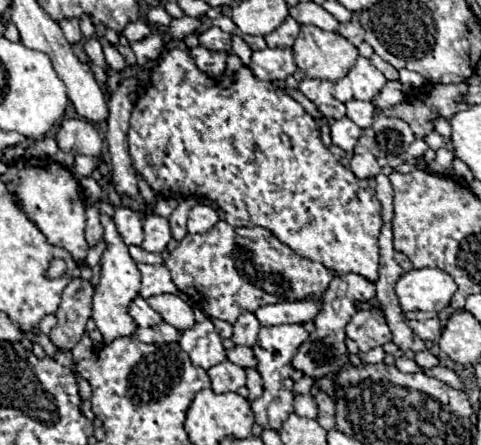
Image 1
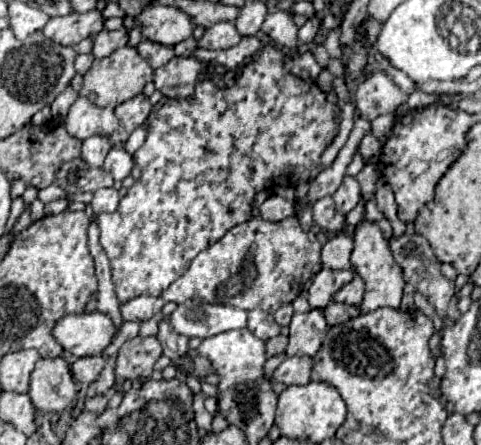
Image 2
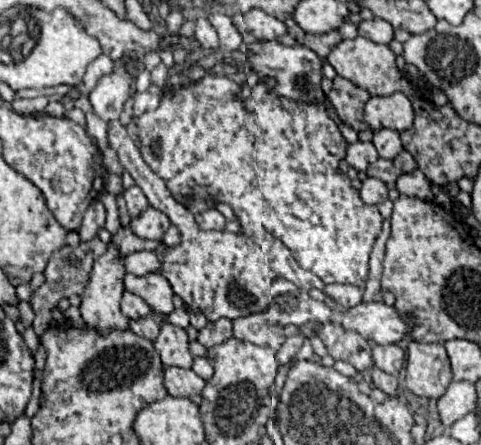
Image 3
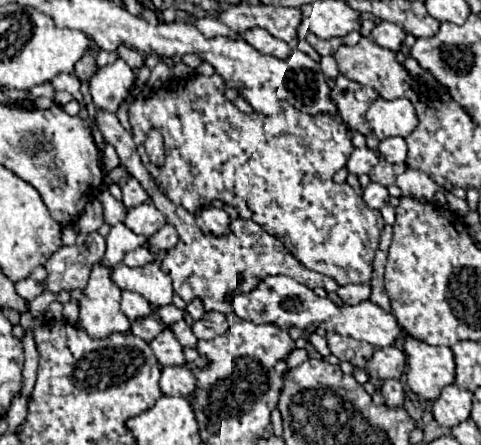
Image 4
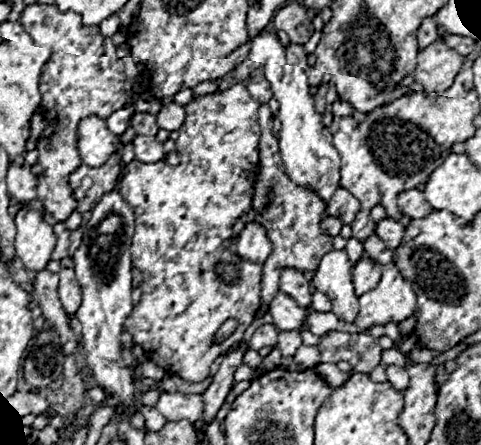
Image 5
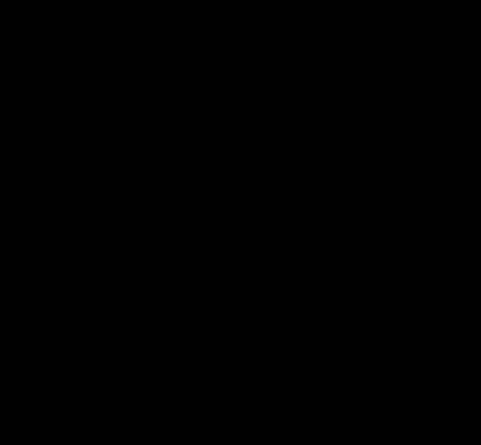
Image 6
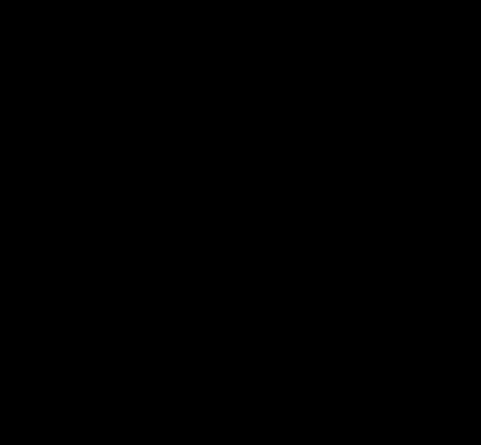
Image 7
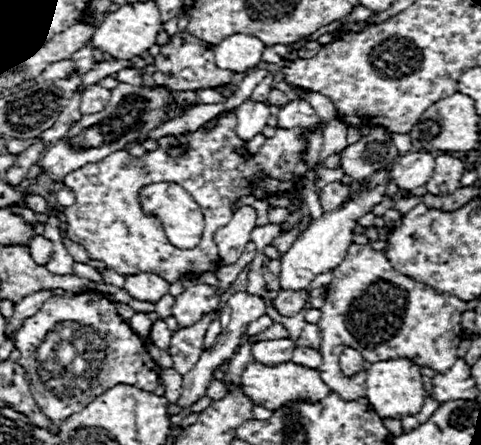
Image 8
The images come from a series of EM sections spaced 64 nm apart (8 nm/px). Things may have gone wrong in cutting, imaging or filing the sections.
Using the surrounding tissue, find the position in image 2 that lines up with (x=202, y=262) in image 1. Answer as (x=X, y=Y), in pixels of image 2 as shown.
(x=286, y=252)

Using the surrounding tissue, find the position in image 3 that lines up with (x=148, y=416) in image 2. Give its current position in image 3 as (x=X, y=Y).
(x=331, y=404)

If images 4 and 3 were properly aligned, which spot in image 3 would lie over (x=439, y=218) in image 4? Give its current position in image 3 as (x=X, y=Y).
(x=436, y=215)

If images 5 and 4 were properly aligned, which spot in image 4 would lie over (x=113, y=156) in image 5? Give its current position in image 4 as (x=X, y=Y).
(x=369, y=129)

